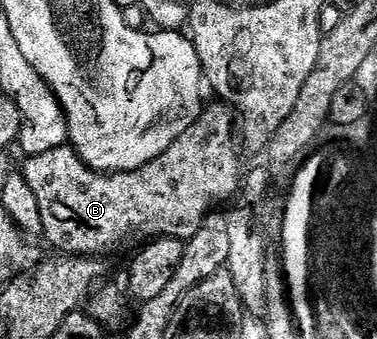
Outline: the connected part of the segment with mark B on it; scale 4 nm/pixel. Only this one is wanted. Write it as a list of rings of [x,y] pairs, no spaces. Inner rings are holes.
[[[218,105],[222,107],[207,106],[203,110],[202,115],[193,127],[189,127],[187,131],[173,143],[167,151],[160,153],[160,157],[156,157],[148,165],[144,165],[135,171],[116,171],[107,173],[104,171],[94,171],[90,166],[80,158],[78,152],[69,145],[60,148],[51,149],[46,153],[29,156],[25,160],[27,162],[20,167],[20,174],[28,181],[28,185],[32,185],[32,191],[36,193],[36,202],[40,205],[40,221],[42,222],[42,235],[54,247],[59,247],[59,252],[68,255],[77,255],[79,257],[106,257],[109,251],[118,251],[125,243],[130,243],[133,239],[142,239],[141,241],[149,241],[167,235],[173,239],[183,241],[190,240],[194,234],[200,229],[202,222],[205,221],[207,215],[215,210],[216,205],[221,199],[230,199],[244,183],[244,170],[242,171],[242,163],[238,160],[238,147],[234,144],[234,135],[236,139],[236,115],[229,106]]]

